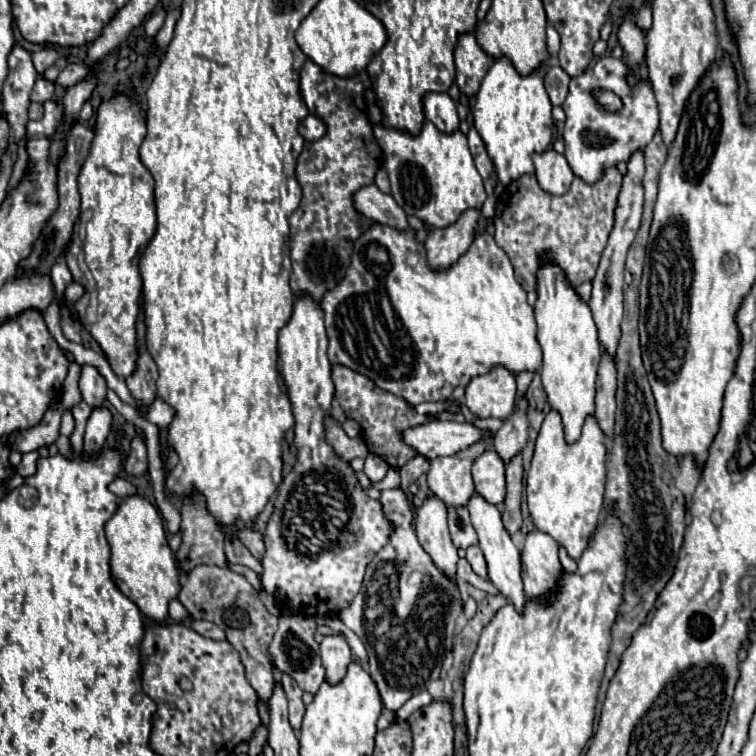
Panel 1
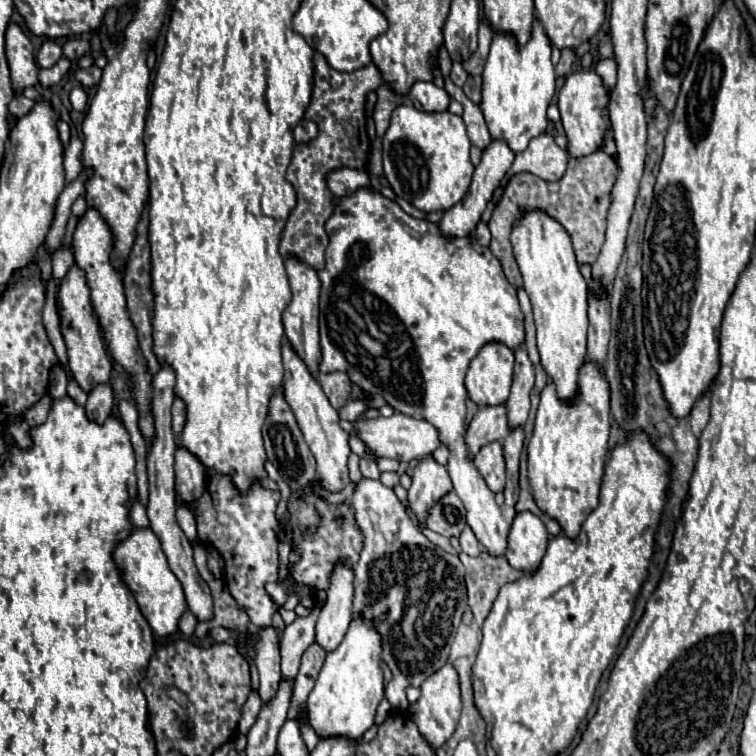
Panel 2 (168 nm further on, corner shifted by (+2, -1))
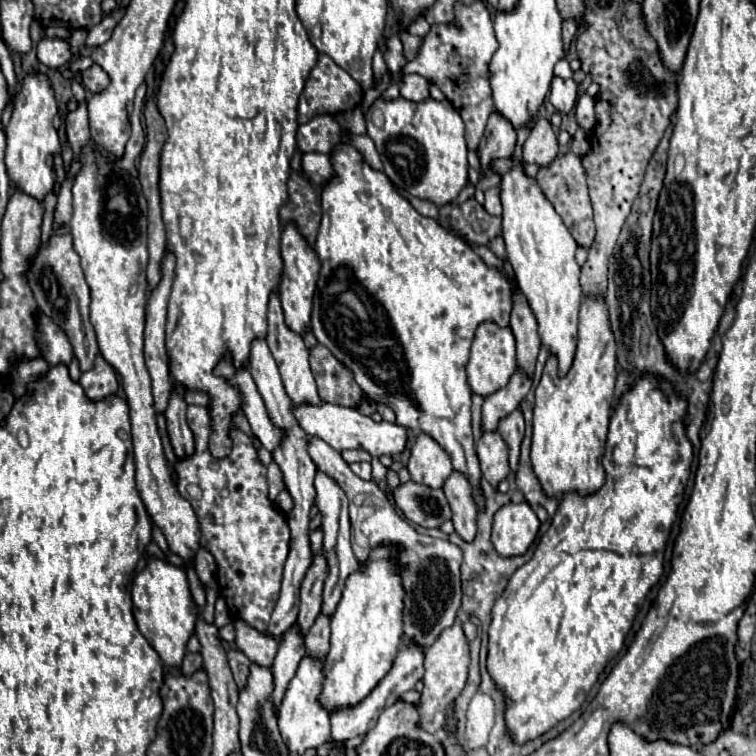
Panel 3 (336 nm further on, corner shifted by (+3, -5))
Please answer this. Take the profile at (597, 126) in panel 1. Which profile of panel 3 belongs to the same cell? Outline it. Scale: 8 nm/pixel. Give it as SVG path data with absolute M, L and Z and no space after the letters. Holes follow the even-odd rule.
M554 78L548 100L554 104L554 108L560 114L574 112L574 108L576 108L576 82L572 78L568 78L568 80Z

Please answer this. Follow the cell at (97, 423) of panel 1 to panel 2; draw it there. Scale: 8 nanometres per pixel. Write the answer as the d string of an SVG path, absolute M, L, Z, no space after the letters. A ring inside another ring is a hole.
M97 384L89 392L89 398L87 398L87 404L85 404L87 416L93 422L101 424L111 414L111 408L113 408L113 388L111 388L111 384Z

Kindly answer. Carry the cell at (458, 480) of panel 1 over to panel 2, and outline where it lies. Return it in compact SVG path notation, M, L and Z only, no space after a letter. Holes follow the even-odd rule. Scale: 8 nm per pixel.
M505 404L499 406L483 406L475 418L469 422L465 442L475 456L481 446L501 440L509 434L509 422L507 422L507 408Z

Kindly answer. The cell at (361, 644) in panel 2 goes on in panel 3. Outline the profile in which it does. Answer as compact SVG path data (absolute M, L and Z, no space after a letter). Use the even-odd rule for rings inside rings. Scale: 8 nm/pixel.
M378 546L370 552L370 558L356 574L346 582L342 600L332 616L330 652L324 664L324 686L320 692L320 706L328 714L340 708L358 706L388 674L402 642L402 584L398 572L400 564L394 560L396 550Z

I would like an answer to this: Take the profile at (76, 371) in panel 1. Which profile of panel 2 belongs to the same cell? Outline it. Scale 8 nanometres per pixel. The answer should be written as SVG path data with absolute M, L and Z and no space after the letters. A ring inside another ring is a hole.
M61 244L61 248L57 248L55 254L53 254L53 276L55 276L57 284L59 284L61 278L67 274L67 268L69 268L73 262L75 262L73 252L71 252L65 244Z

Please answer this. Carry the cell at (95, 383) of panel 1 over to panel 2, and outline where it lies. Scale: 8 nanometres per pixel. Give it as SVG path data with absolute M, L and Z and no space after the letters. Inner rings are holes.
M73 264L67 270L65 278L59 284L55 298L57 298L59 320L61 320L61 334L63 334L63 340L67 344L69 368L71 368L77 384L85 392L89 392L93 386L109 380L113 366L111 366L111 360L107 358L107 352L105 352L105 346L103 346L103 340L101 340L101 334L99 334L99 328L97 328L97 320L93 316L85 272L77 264Z

